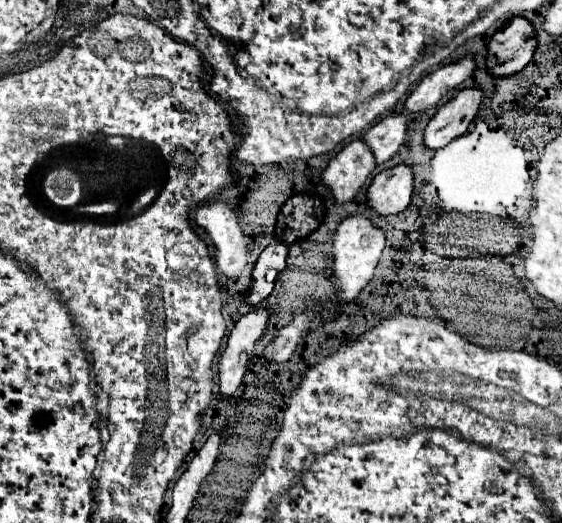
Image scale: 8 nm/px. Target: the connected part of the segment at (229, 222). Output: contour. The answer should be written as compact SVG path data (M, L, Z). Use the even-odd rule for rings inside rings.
M207 203L195 211L195 221L215 243L217 269L229 279L245 275L249 269L249 249L231 207L227 203Z

